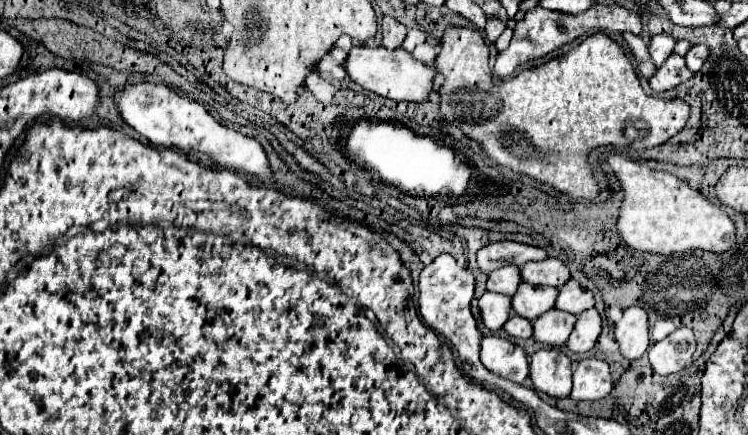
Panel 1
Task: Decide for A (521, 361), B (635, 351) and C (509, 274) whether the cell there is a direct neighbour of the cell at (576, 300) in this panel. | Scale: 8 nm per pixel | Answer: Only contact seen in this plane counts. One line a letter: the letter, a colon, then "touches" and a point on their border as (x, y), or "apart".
A: apart
B: apart
C: apart

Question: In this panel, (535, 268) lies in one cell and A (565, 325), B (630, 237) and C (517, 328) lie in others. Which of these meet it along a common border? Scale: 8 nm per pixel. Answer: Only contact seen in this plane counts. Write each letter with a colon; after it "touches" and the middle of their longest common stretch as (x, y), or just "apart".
A: apart
B: apart
C: apart

